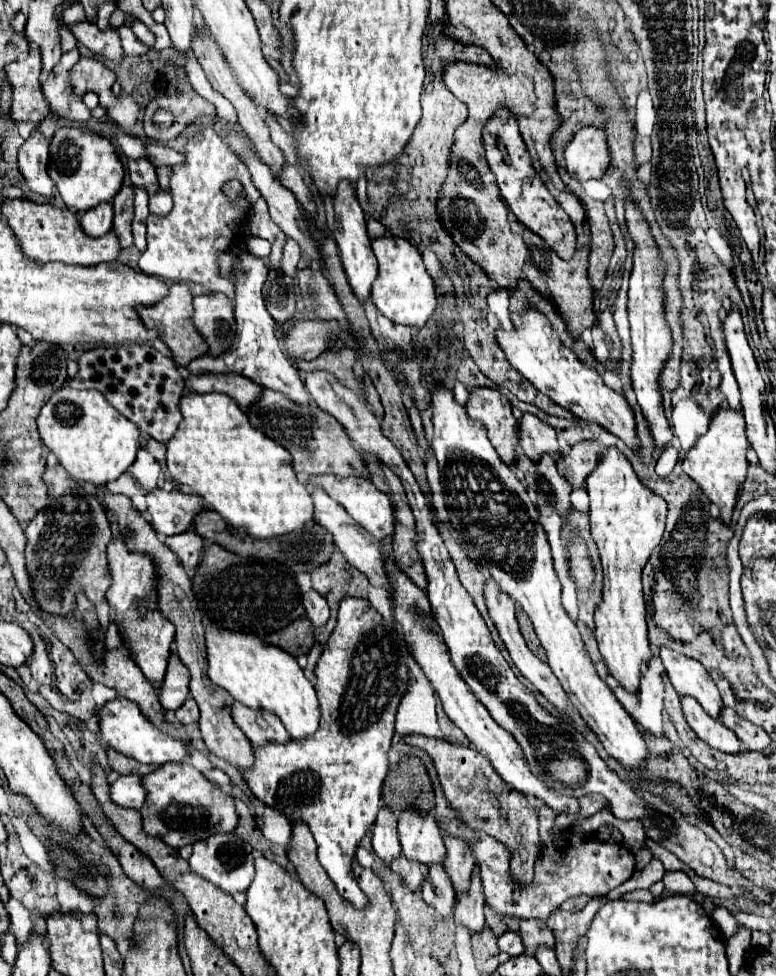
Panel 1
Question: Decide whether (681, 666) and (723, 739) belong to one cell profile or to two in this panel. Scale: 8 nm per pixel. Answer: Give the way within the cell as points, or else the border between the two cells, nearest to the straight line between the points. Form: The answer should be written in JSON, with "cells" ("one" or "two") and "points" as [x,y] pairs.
{"cells":"two","points":[[681,696],[693,697],[710,717],[718,720]]}

